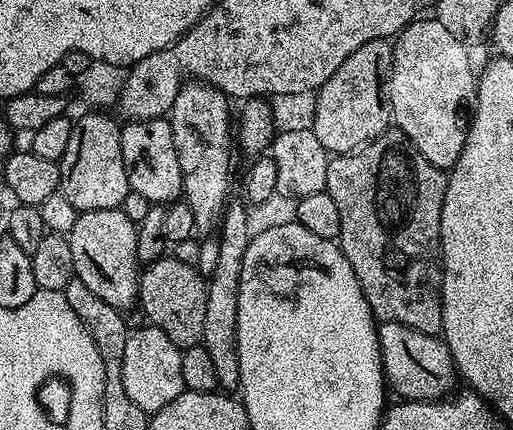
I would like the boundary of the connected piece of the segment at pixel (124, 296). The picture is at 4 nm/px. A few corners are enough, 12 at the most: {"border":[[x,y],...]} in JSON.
{"border":[[121,208],[81,211],[74,277],[123,312],[138,301],[137,225]]}

